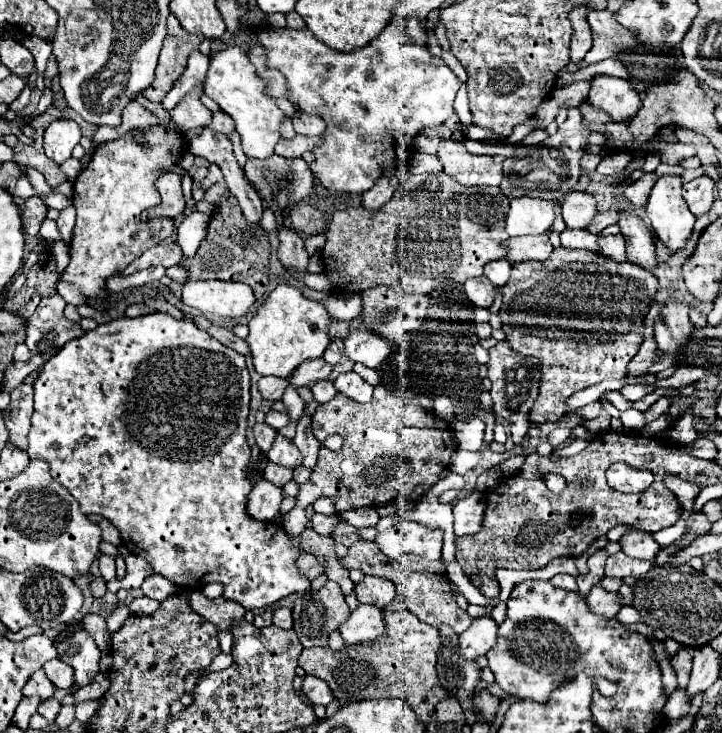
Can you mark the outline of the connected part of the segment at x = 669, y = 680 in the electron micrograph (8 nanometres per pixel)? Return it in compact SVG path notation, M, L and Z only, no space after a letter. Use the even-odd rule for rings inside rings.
M663 641L655 643L655 653L657 653L657 661L659 661L659 667L661 667L661 673L663 673L663 693L665 697L669 697L675 689L677 689L677 675L665 655L665 645Z

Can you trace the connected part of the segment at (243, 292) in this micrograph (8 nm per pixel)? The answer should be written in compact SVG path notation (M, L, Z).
M197 281L183 285L181 301L205 315L241 317L255 303L249 285L231 281Z

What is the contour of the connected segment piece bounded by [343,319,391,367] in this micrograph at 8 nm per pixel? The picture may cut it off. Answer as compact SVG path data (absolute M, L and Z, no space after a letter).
M353 319L351 321L351 333L345 339L345 349L343 353L351 359L351 361L359 361L365 367L377 367L381 365L381 361L389 355L391 345L381 339L379 335L361 329L361 321Z

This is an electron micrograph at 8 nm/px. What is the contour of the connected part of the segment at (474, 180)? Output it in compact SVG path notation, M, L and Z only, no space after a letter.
M443 141L437 157L443 171L453 175L461 185L499 185L503 179L501 163L495 163L487 155L471 155L461 141Z

